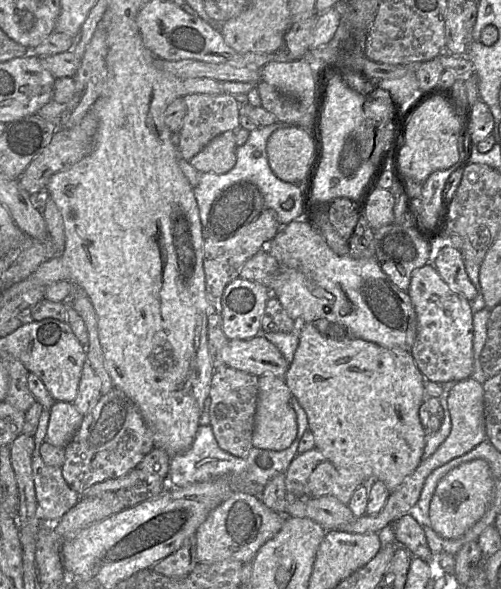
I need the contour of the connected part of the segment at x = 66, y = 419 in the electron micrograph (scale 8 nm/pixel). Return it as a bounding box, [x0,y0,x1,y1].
[46,402,84,447]

